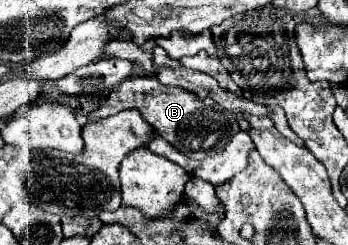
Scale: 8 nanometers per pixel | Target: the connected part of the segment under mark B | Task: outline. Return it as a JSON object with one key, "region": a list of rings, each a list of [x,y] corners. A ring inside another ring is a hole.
{"region":[[[155,77],[125,79],[107,95],[107,99],[95,111],[87,113],[85,123],[105,119],[125,109],[137,109],[163,139],[167,139],[175,149],[179,149],[183,155],[191,159],[205,159],[221,153],[221,149],[229,143],[229,137],[239,133],[239,121],[235,113],[223,109],[213,99],[197,99],[193,97],[193,93],[181,87],[161,85]]]}

